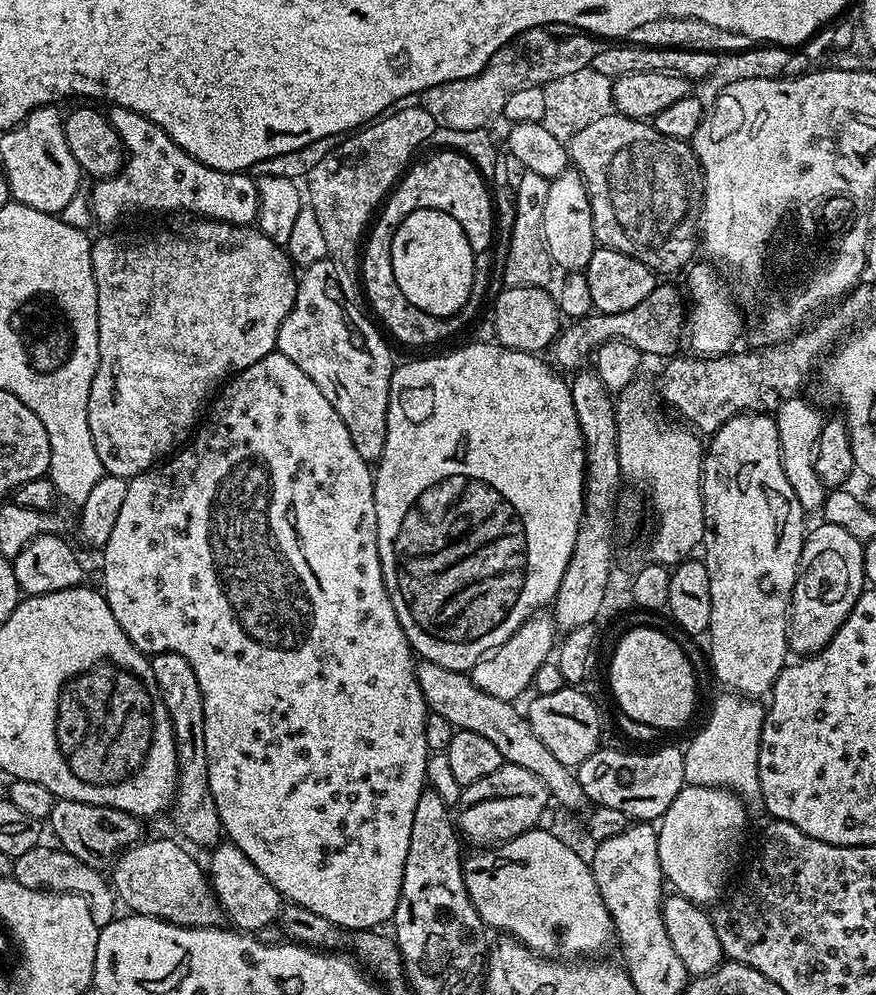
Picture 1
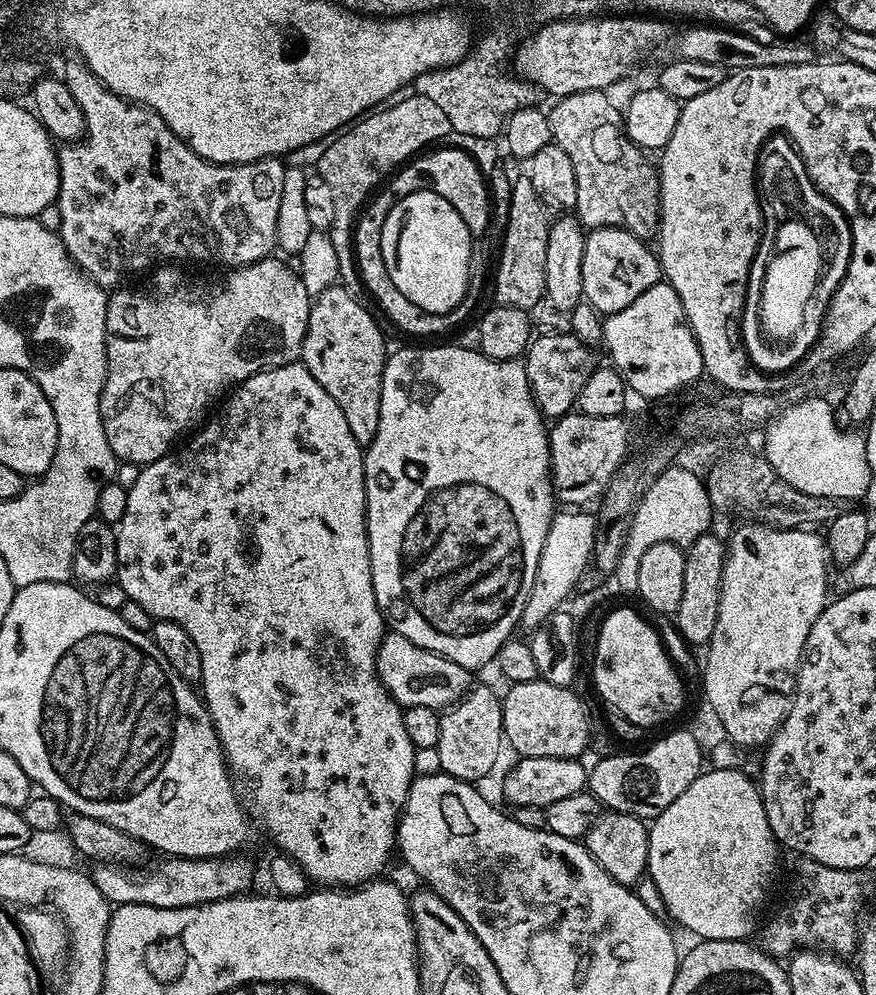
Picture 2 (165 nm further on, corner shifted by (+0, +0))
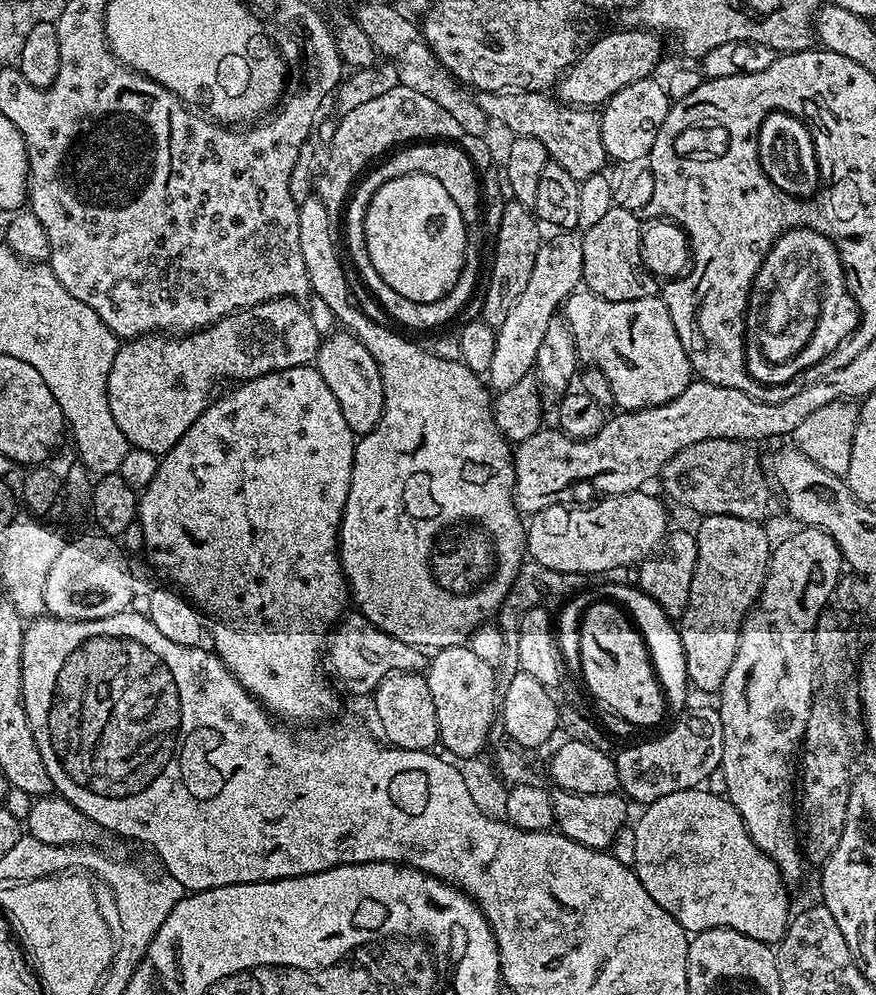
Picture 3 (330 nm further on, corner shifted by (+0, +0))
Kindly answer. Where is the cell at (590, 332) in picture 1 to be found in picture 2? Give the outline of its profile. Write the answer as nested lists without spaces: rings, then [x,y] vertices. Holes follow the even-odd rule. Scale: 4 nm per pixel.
[[[568,330],[556,332],[553,336],[537,335],[533,339],[526,353],[526,367],[532,396],[540,407],[541,416],[559,418],[577,407],[580,392],[594,370],[592,354],[593,349]]]

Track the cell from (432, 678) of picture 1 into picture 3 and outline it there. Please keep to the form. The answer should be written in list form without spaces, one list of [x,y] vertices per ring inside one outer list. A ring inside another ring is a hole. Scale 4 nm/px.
[[[359,614],[345,615],[331,629],[330,639],[326,644],[326,660],[334,680],[336,675],[335,683],[341,689],[344,687],[346,691],[353,692],[356,696],[366,695],[365,697],[375,693],[376,687],[390,674],[395,672],[420,674],[426,668],[426,656],[421,649],[386,634],[378,626],[374,626],[374,622],[370,622],[365,616]]]

